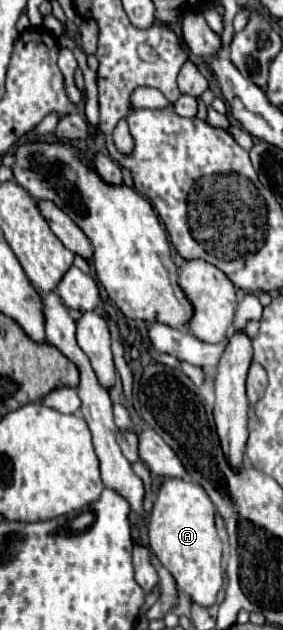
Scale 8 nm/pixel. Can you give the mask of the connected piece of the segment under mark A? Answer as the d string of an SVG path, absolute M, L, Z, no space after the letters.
M165 479L149 517L149 541L151 551L175 577L179 589L189 593L195 603L211 607L223 585L223 569L221 539L215 529L215 505L203 487L183 479Z

